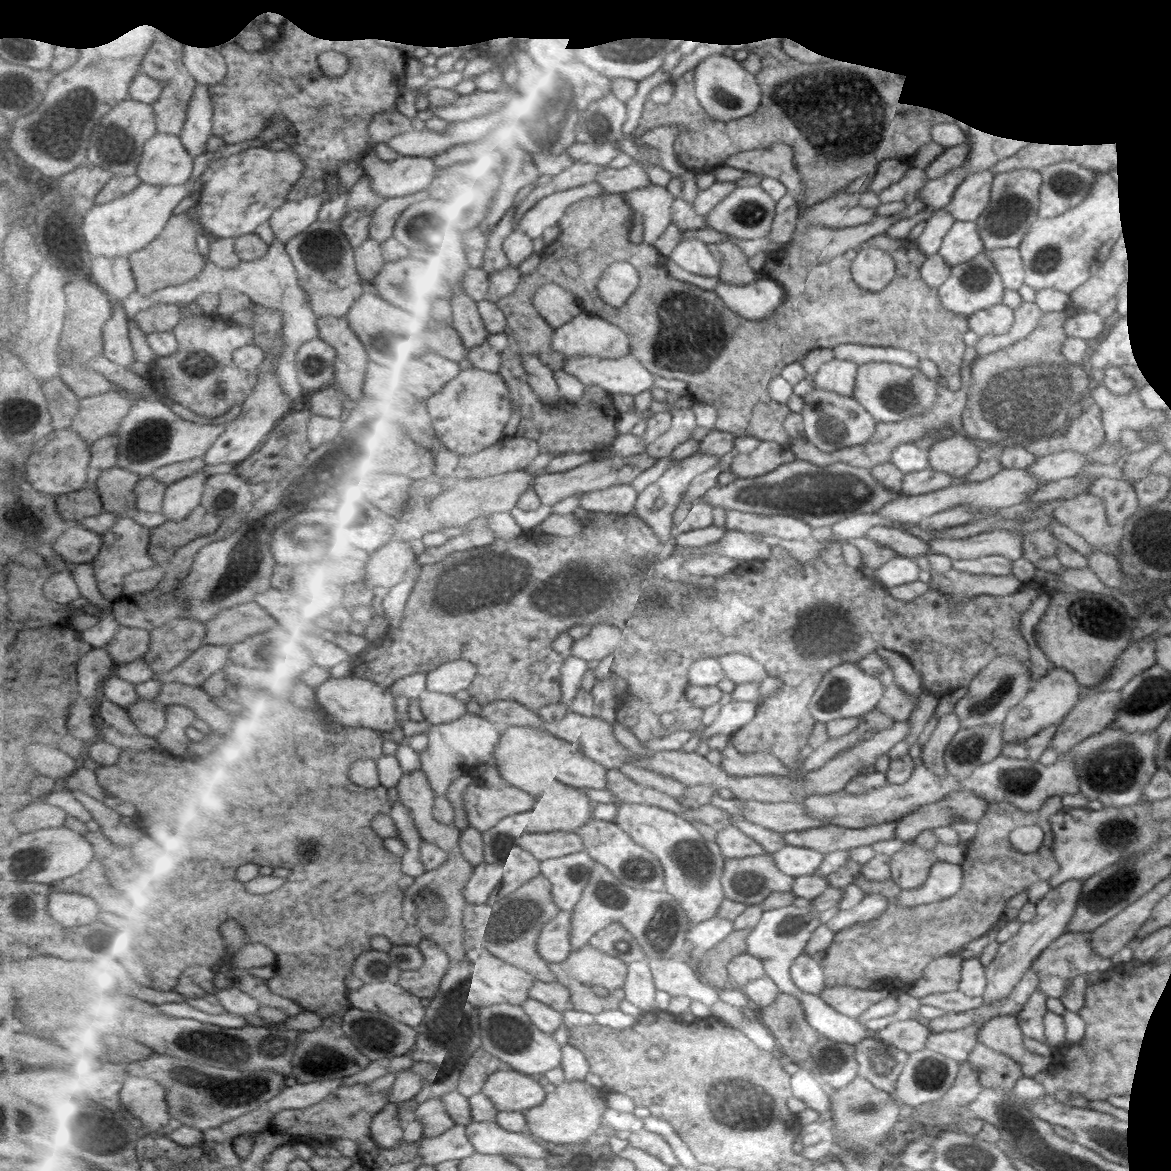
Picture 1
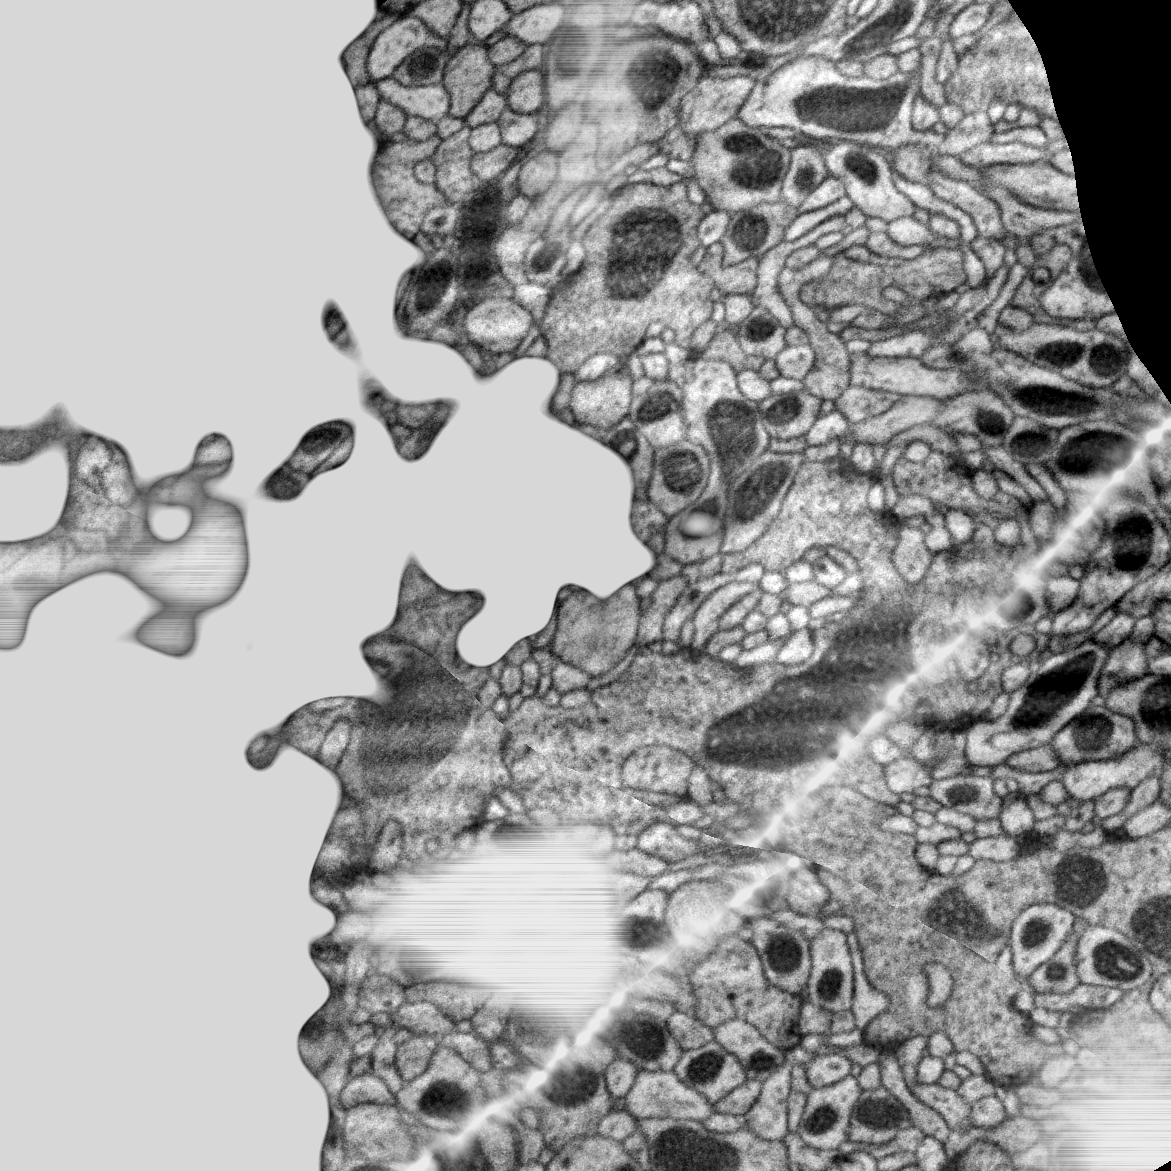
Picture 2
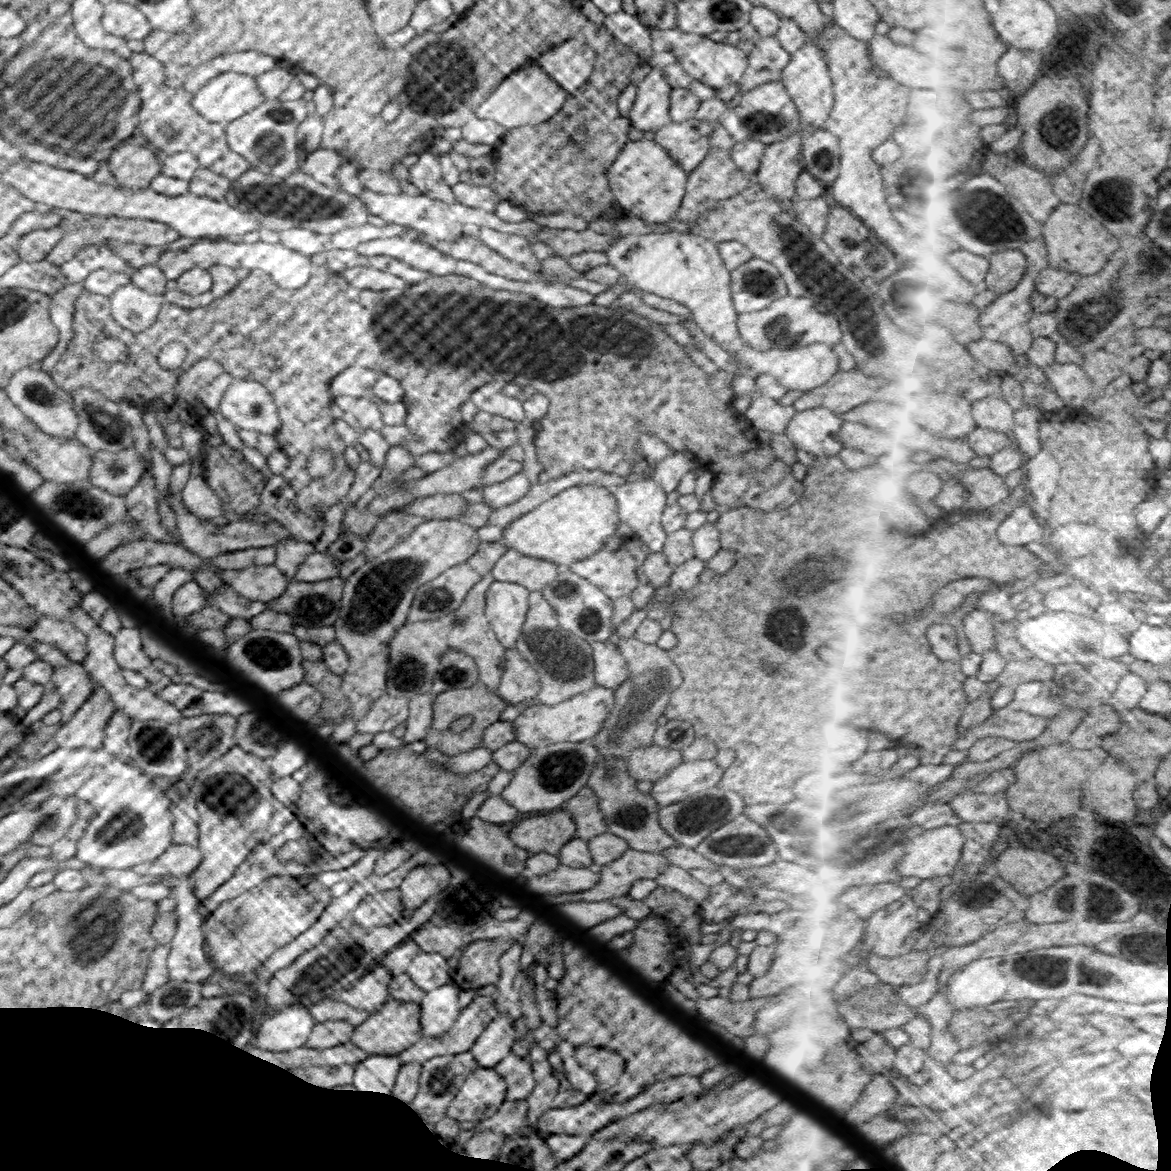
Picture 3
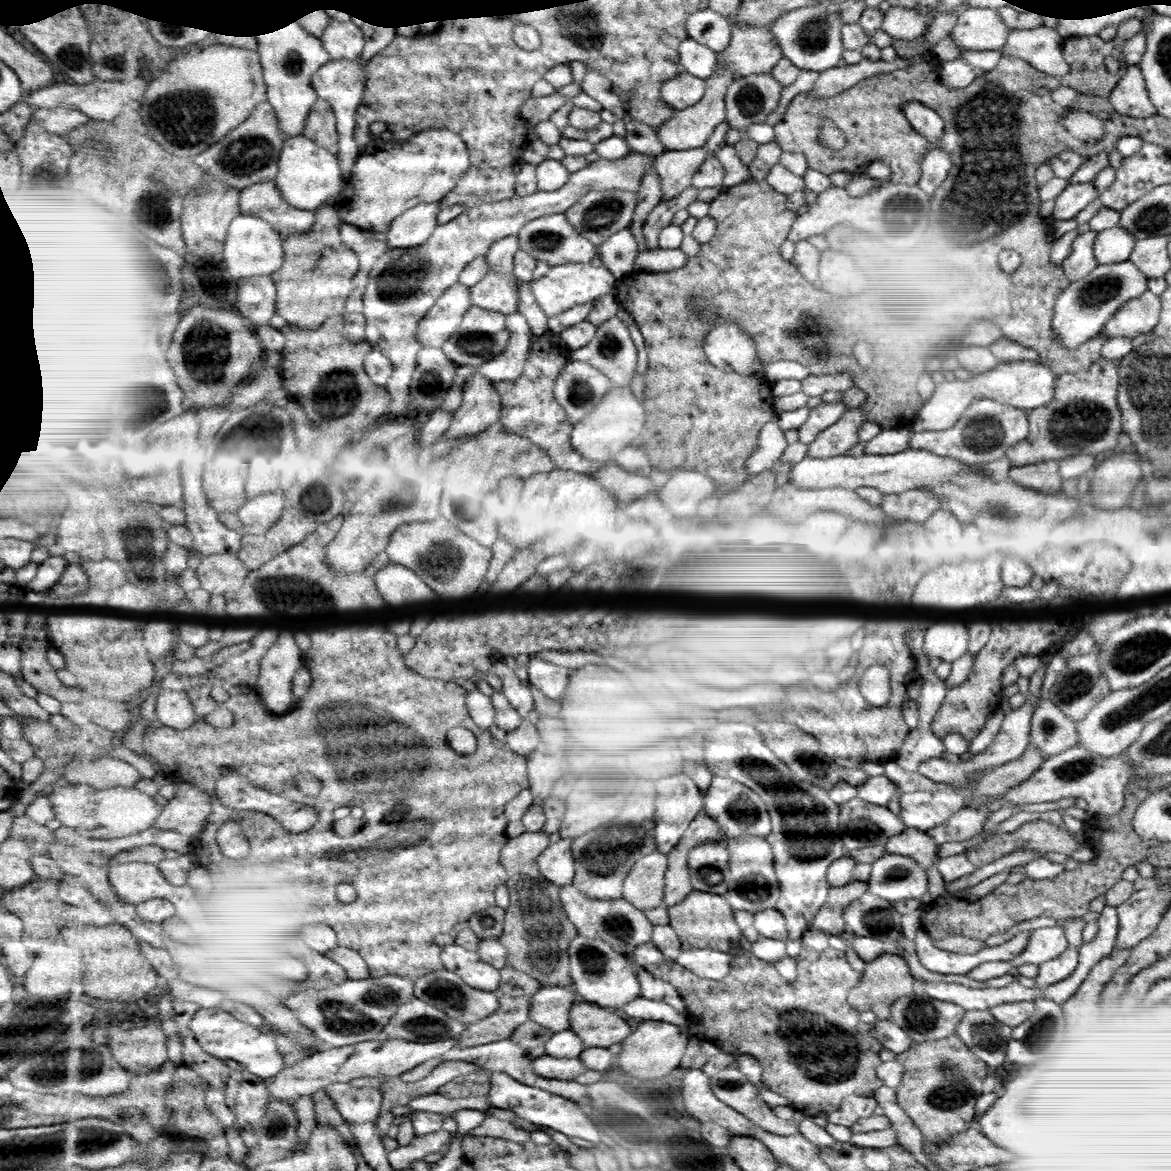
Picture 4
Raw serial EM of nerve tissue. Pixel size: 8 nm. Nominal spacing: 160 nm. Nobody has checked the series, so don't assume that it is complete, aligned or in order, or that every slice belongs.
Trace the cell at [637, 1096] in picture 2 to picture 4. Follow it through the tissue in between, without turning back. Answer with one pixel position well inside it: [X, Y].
[440, 321]

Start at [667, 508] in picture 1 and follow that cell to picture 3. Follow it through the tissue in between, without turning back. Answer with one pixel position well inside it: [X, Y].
[443, 222]

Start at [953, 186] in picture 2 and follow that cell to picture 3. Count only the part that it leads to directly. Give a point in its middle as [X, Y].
[49, 591]

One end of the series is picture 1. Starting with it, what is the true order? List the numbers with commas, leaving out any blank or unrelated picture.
1, 3, 4, 2

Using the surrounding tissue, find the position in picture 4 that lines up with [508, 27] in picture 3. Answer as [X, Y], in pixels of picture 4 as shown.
[761, 276]

